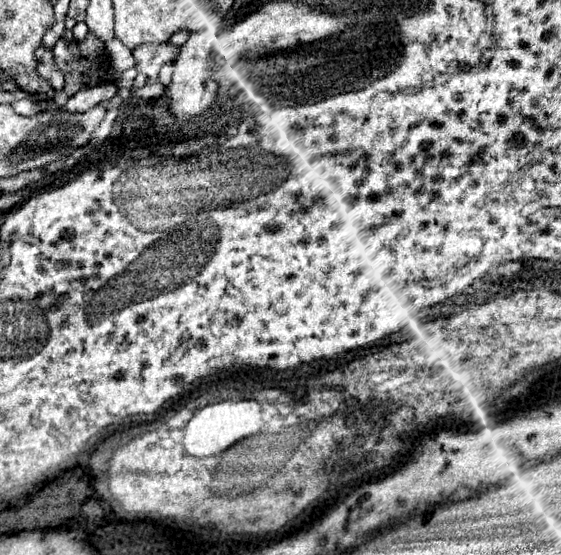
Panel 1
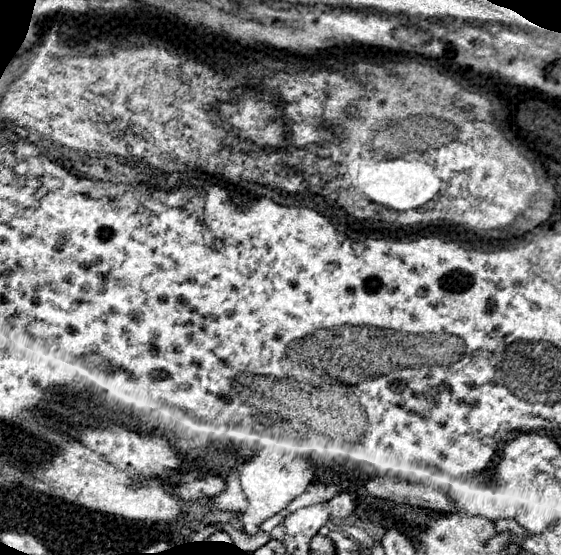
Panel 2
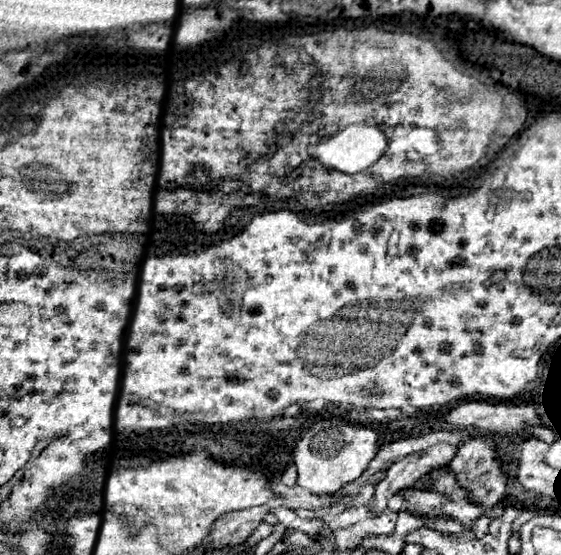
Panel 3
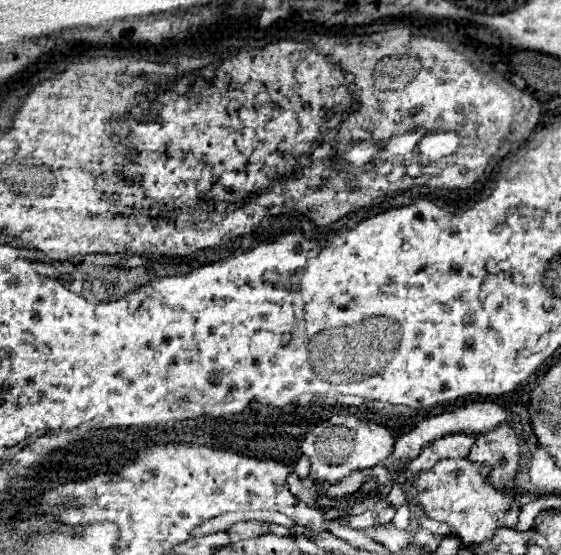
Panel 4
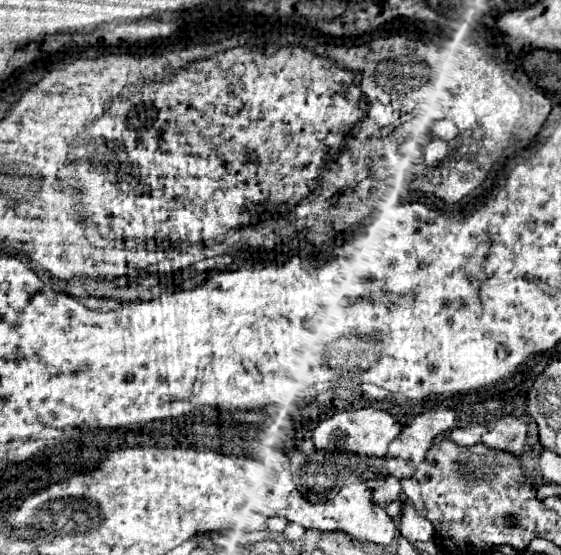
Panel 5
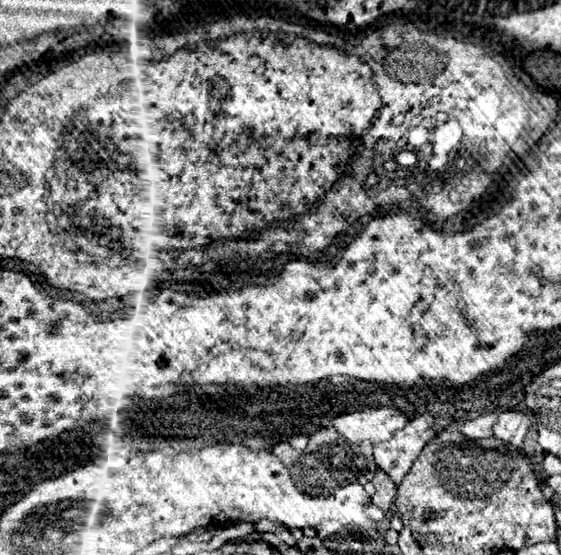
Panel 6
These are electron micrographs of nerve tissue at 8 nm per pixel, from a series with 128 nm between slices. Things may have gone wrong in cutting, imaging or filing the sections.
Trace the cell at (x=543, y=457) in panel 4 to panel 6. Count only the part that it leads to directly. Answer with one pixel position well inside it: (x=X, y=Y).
(x=553, y=466)

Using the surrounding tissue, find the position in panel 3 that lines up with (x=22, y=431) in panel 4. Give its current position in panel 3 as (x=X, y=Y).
(x=33, y=432)

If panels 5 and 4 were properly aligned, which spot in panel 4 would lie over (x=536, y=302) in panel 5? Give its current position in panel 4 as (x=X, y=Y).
(x=534, y=307)

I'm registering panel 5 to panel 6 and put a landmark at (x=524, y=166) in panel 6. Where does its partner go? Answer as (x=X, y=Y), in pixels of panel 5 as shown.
(x=525, y=167)

